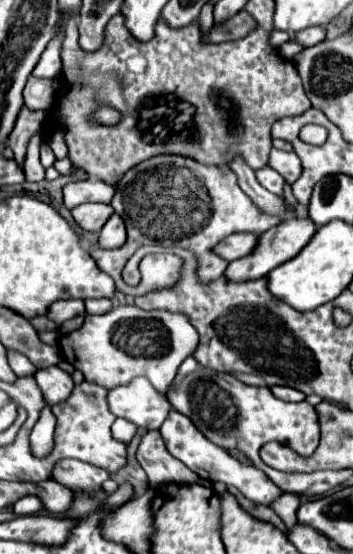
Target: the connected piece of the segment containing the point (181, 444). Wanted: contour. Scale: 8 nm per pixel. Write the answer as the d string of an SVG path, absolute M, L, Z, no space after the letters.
M176 409L170 411L168 419L164 421L164 427L160 427L160 435L166 443L166 449L172 457L180 459L186 463L186 467L190 467L196 475L200 475L206 481L222 481L226 485L234 485L238 487L248 499L256 501L256 503L266 503L270 505L272 501L276 501L278 497L284 495L284 491L272 481L268 479L268 475L256 467L246 467L240 465L232 455L228 455L226 449L218 447L216 443L212 443L210 439L206 439L196 425L192 423L192 419L188 419L186 415L180 415Z

